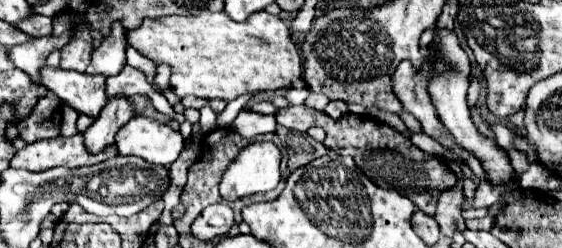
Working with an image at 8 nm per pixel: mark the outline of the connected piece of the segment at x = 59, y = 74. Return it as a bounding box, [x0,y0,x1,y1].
[41,69,109,119]

